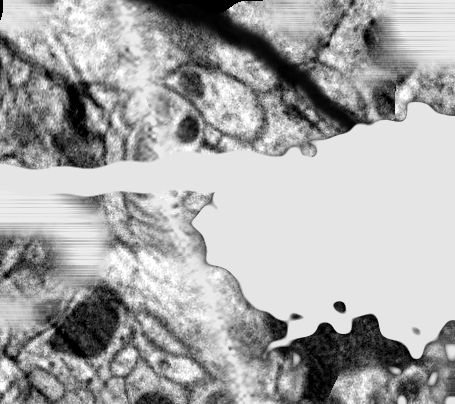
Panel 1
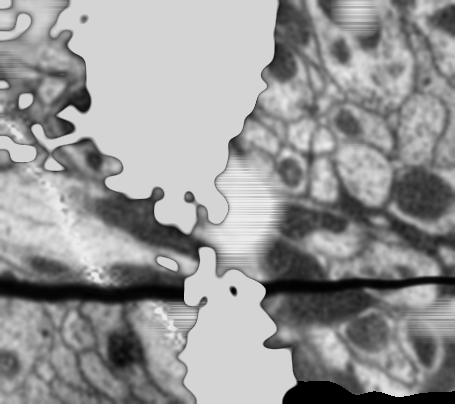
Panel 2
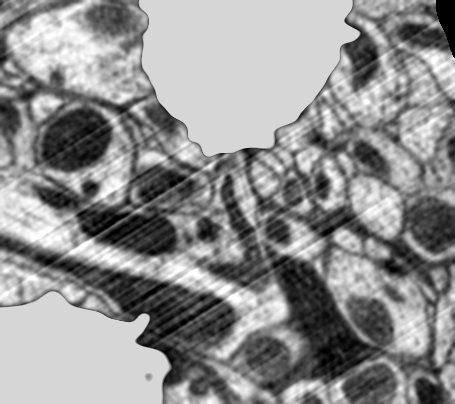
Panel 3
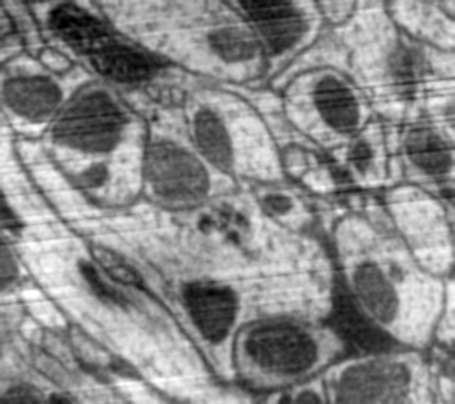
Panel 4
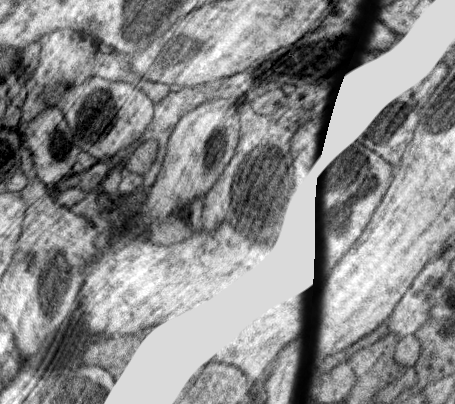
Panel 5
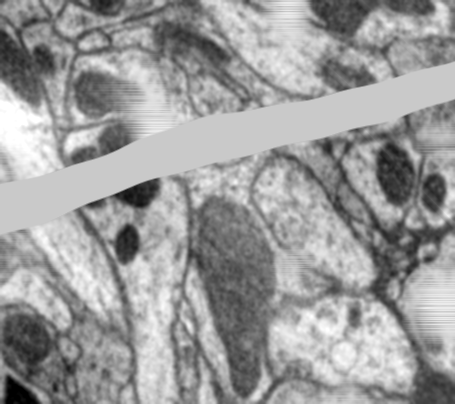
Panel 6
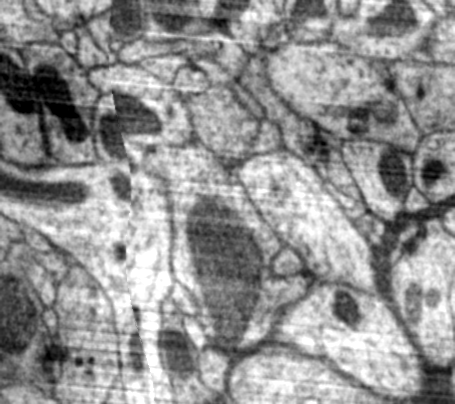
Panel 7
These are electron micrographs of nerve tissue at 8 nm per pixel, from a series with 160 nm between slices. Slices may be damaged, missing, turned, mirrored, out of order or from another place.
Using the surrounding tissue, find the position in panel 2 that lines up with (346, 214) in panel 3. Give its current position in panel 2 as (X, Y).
(348, 195)

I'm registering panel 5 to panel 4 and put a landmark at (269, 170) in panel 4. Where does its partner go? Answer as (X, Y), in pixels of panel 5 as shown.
(175, 172)

